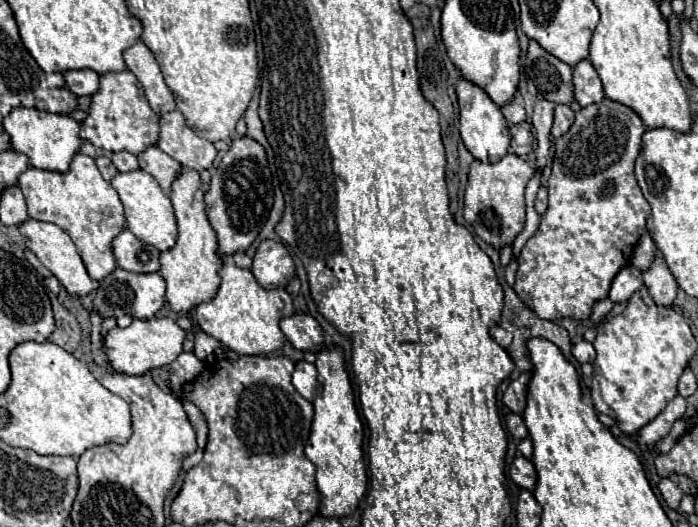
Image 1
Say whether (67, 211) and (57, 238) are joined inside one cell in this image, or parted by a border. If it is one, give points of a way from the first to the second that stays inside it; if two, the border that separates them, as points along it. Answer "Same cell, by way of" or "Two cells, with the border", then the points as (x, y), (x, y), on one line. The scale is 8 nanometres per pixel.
Two cells, with the border (29, 219), (51, 222), (62, 228), (76, 245), (78, 254), (82, 257), (90, 278), (97, 281), (98, 284)

